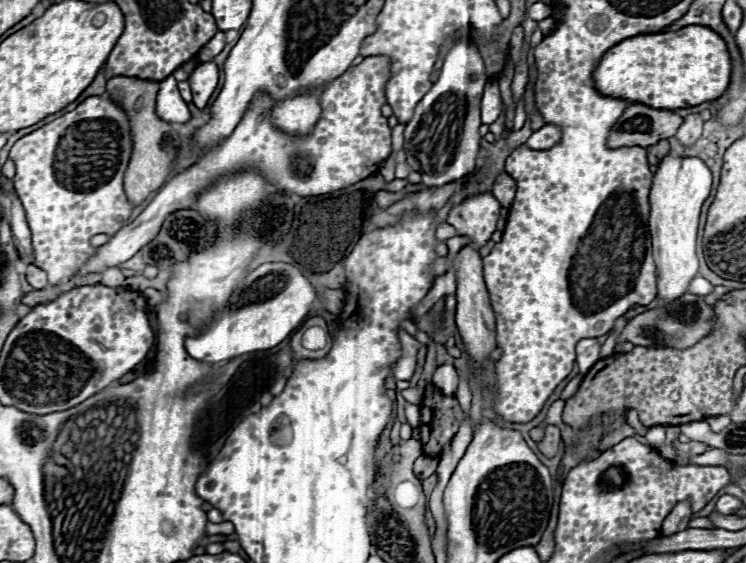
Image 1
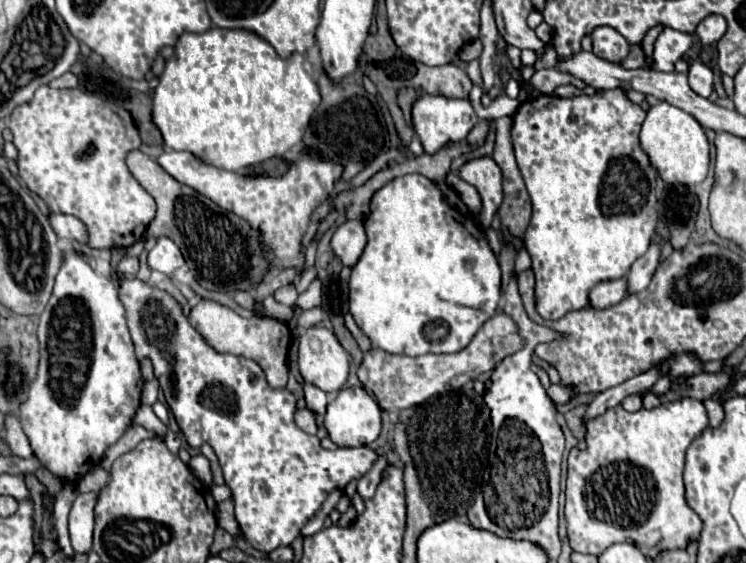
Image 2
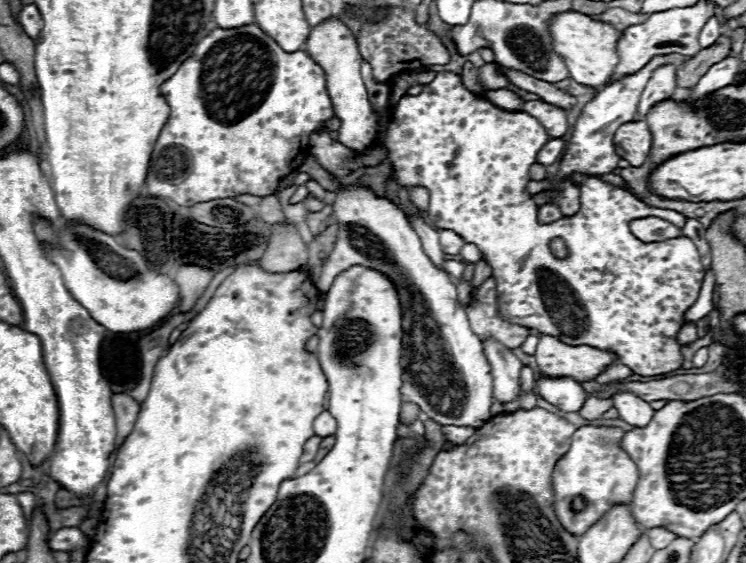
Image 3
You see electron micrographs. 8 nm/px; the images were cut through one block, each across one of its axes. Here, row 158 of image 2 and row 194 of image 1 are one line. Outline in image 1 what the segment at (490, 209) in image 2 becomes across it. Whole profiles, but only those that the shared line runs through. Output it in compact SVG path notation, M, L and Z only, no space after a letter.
M480 192L452 206L448 214L448 224L452 224L460 236L470 236L474 248L478 250L494 234L498 214L500 214L500 202L494 198L494 194Z

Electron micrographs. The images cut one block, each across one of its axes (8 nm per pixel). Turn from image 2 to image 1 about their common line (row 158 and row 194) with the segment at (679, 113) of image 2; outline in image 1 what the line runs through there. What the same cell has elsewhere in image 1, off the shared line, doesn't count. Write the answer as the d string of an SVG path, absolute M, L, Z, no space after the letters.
M666 156L658 172L654 174L650 190L650 234L652 234L652 254L656 262L658 278L658 298L668 306L688 294L690 278L698 274L696 258L696 234L698 218L704 200L710 196L712 174L700 158L672 158Z

